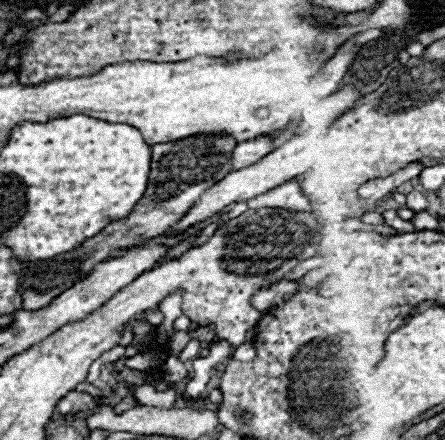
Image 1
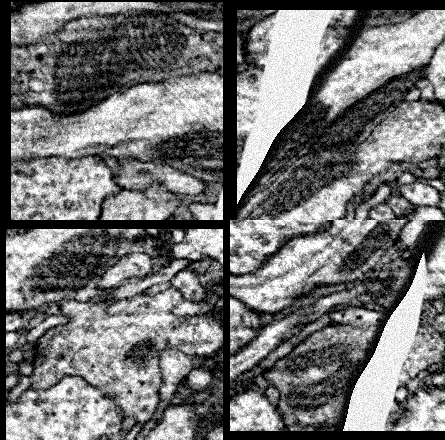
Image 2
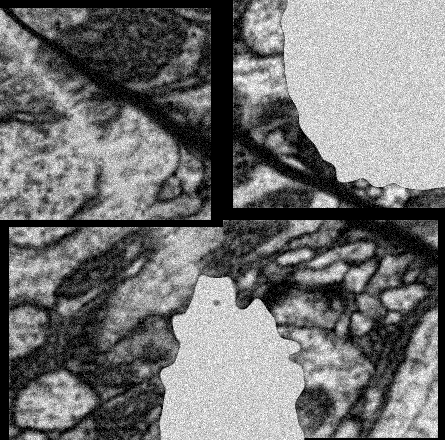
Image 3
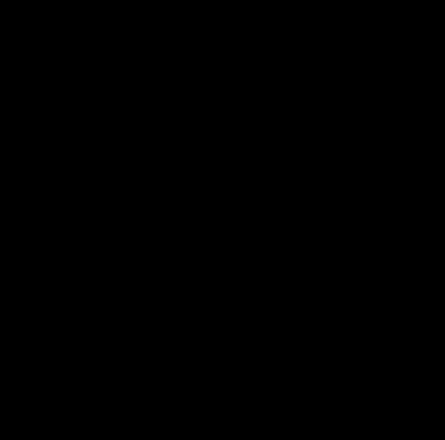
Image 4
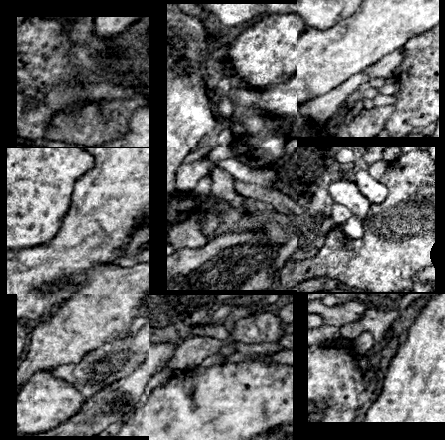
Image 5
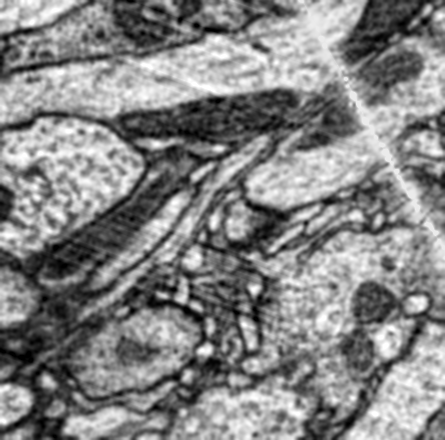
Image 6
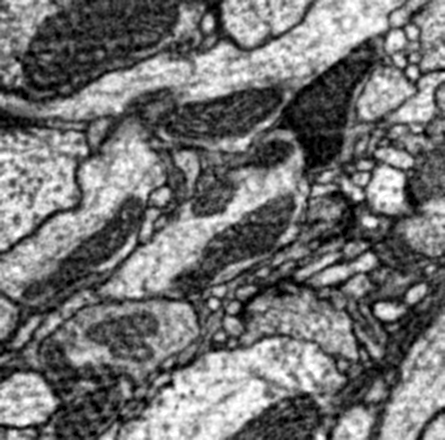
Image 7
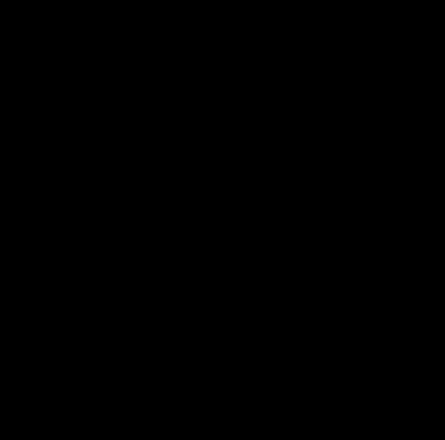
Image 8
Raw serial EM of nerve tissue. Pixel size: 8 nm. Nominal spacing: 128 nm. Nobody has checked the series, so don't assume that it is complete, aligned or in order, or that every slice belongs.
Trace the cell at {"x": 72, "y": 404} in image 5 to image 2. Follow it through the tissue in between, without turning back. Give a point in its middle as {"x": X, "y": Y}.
{"x": 249, "y": 416}

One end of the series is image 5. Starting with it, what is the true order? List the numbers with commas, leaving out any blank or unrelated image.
5, 3, 7, 2, 6, 1

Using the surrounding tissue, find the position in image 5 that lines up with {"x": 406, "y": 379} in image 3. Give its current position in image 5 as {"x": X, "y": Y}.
{"x": 387, "y": 405}

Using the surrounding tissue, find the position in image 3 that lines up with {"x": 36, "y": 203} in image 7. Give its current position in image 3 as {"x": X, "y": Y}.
{"x": 56, "y": 199}

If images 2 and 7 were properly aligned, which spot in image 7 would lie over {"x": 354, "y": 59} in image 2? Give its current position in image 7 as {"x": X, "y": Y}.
{"x": 320, "y": 20}

